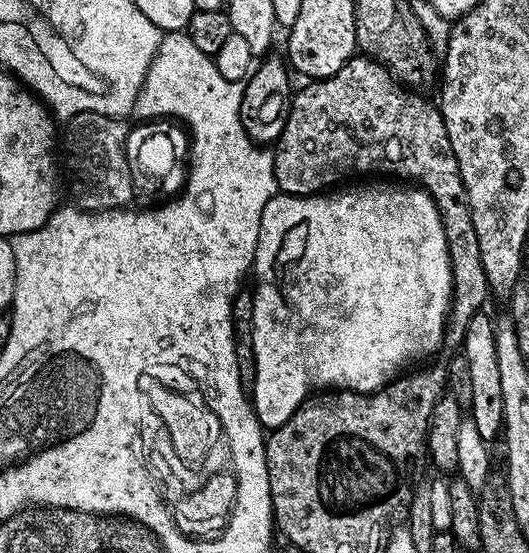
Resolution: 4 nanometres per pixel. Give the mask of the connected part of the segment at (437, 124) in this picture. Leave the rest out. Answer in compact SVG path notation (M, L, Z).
M354 57L330 79L319 79L304 84L306 87L292 96L287 125L272 148L273 168L277 190L282 195L316 195L324 192L332 183L348 175L398 175L398 180L412 181L433 198L433 204L441 215L441 224L447 237L449 260L453 270L453 298L445 324L444 346L460 348L465 341L467 325L471 317L482 310L485 298L490 298L483 261L479 257L479 240L475 234L475 221L471 221L471 205L467 201L467 189L463 177L459 177L459 161L455 161L455 149L451 149L451 137L447 137L447 125L436 102L416 95L416 90L406 89L394 79L389 68L368 57Z

